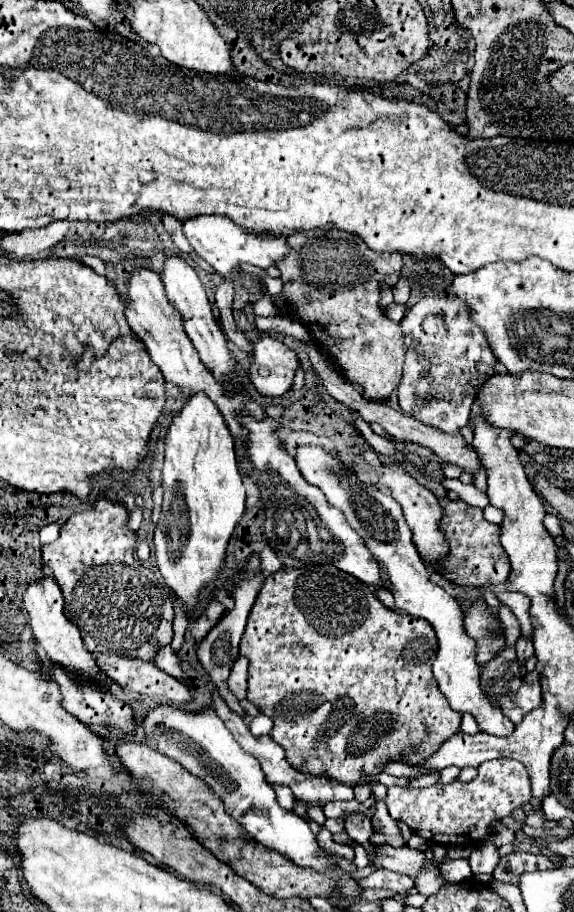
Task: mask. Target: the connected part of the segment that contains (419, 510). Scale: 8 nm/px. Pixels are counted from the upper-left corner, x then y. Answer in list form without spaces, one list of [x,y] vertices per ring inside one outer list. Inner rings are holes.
[[[382,464],[382,474],[380,474],[378,482],[382,486],[386,486],[390,490],[392,498],[402,506],[406,524],[410,526],[410,530],[414,534],[414,544],[416,544],[418,552],[422,554],[422,560],[428,566],[434,566],[448,552],[448,544],[444,540],[444,534],[438,530],[438,522],[442,518],[442,510],[440,510],[440,504],[436,500],[436,496],[428,488],[418,484],[408,472],[404,472],[402,468],[396,468],[396,466],[388,466],[388,464]]]

